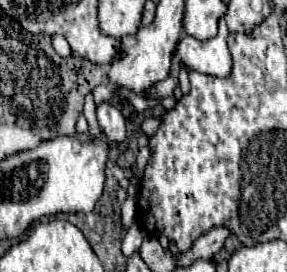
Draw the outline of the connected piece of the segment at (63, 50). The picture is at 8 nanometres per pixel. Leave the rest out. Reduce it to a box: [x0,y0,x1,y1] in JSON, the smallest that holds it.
[53,34,71,58]

